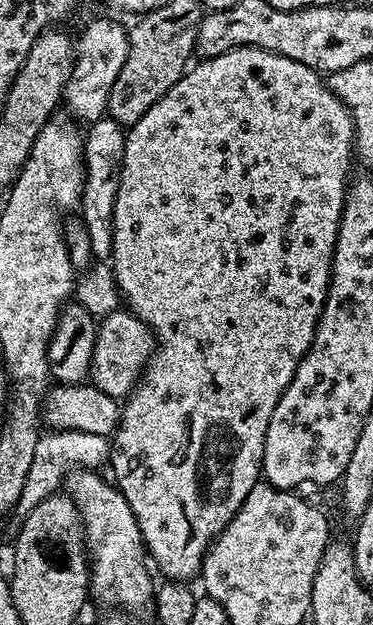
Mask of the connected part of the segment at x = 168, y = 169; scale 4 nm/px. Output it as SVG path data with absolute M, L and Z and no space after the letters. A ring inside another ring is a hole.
M255 45L236 47L232 51L224 51L224 55L208 57L199 60L197 63L199 64L198 66L195 64L193 67L187 68L180 80L159 101L152 103L152 107L148 107L148 111L144 111L144 115L140 115L140 119L135 125L129 126L126 133L122 170L120 171L120 187L116 191L114 251L112 254L112 266L119 294L124 298L129 312L150 326L150 330L153 331L156 338L156 348L154 356L151 357L150 363L146 367L146 372L141 374L141 384L135 388L129 397L125 398L124 404L121 406L122 420L118 422L118 431L112 438L112 452L109 456L108 465L114 468L115 478L113 477L113 480L116 482L116 488L126 496L128 503L132 507L132 511L136 515L136 523L140 527L142 544L146 546L149 560L153 562L156 569L156 564L158 564L158 569L163 573L161 575L163 578L185 582L189 582L191 580L190 577L197 578L201 574L202 561L206 558L206 551L209 549L211 543L214 542L214 538L220 536L224 527L228 527L228 523L236 515L236 511L244 503L244 499L248 499L248 491L252 491L252 487L256 487L260 483L264 443L266 442L268 423L272 419L272 411L276 407L276 403L280 403L280 395L284 395L288 383L292 383L294 372L298 366L298 360L304 356L312 343L314 332L318 326L318 320L322 314L322 305L326 302L326 292L330 286L330 272L332 271L332 259L334 258L334 248L336 247L336 239L338 238L338 228L342 222L342 212L346 206L348 186L352 181L352 176L350 177L350 160L356 157L354 121L350 112L337 95L330 90L329 84L324 80L323 74L318 73L312 67L304 67L304 63L296 63L284 55L276 55L272 51L261 49Z

